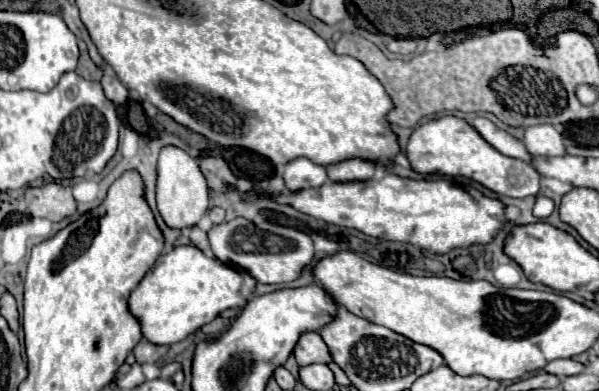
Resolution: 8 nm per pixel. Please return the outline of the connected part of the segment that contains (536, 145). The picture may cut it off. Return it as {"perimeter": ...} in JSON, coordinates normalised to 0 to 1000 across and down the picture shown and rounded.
{"perimeter":[[[918,317],[885,322],[875,343],[875,368],[891,399],[938,399],[942,389],[942,348]]]}

